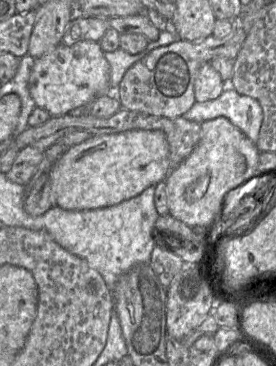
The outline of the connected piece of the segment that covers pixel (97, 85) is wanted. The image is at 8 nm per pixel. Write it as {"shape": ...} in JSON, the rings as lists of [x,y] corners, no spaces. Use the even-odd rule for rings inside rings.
{"shape":[[[79,41],[71,46],[58,44],[52,51],[36,58],[31,69],[28,88],[35,105],[51,116],[68,114],[91,103],[101,95],[113,95],[110,85],[110,65],[99,42]]]}

